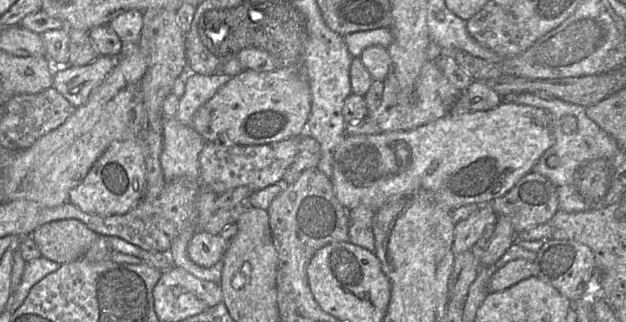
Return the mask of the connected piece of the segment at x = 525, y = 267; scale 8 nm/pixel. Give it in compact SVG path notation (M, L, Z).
M517 259L508 262L492 276L489 282L490 293L506 290L530 277L537 277L538 266L535 261Z

